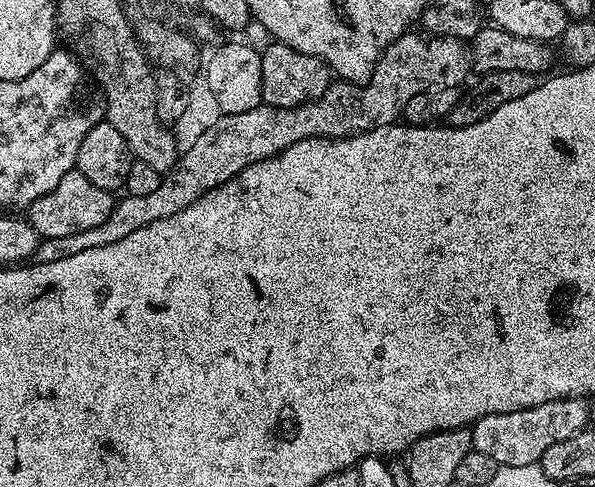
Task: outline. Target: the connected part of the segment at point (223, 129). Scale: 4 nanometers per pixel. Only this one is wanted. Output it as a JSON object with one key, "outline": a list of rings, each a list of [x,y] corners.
{"outline":[[[406,33],[400,35],[396,41],[381,54],[381,60],[373,70],[373,76],[365,84],[334,81],[329,84],[327,93],[310,103],[298,107],[267,107],[259,106],[247,109],[247,113],[222,115],[211,129],[207,129],[199,141],[191,149],[180,152],[175,166],[162,178],[159,189],[147,193],[147,197],[135,197],[125,193],[114,202],[111,217],[103,221],[103,225],[95,225],[95,229],[85,229],[83,233],[71,233],[71,237],[51,237],[42,239],[37,247],[36,262],[59,261],[62,257],[72,257],[75,253],[83,253],[83,249],[95,249],[99,245],[111,245],[111,241],[119,241],[135,233],[135,229],[143,229],[143,225],[151,225],[151,221],[159,221],[163,217],[171,217],[171,213],[179,213],[187,209],[203,193],[215,189],[220,183],[226,183],[243,169],[255,165],[264,159],[270,159],[304,139],[345,139],[349,135],[358,135],[376,127],[386,127],[389,123],[398,122],[405,114],[407,101],[419,93],[431,89],[460,88],[461,82],[471,75],[471,51],[460,39],[452,39],[446,35],[426,37],[424,34],[413,35]]]}

